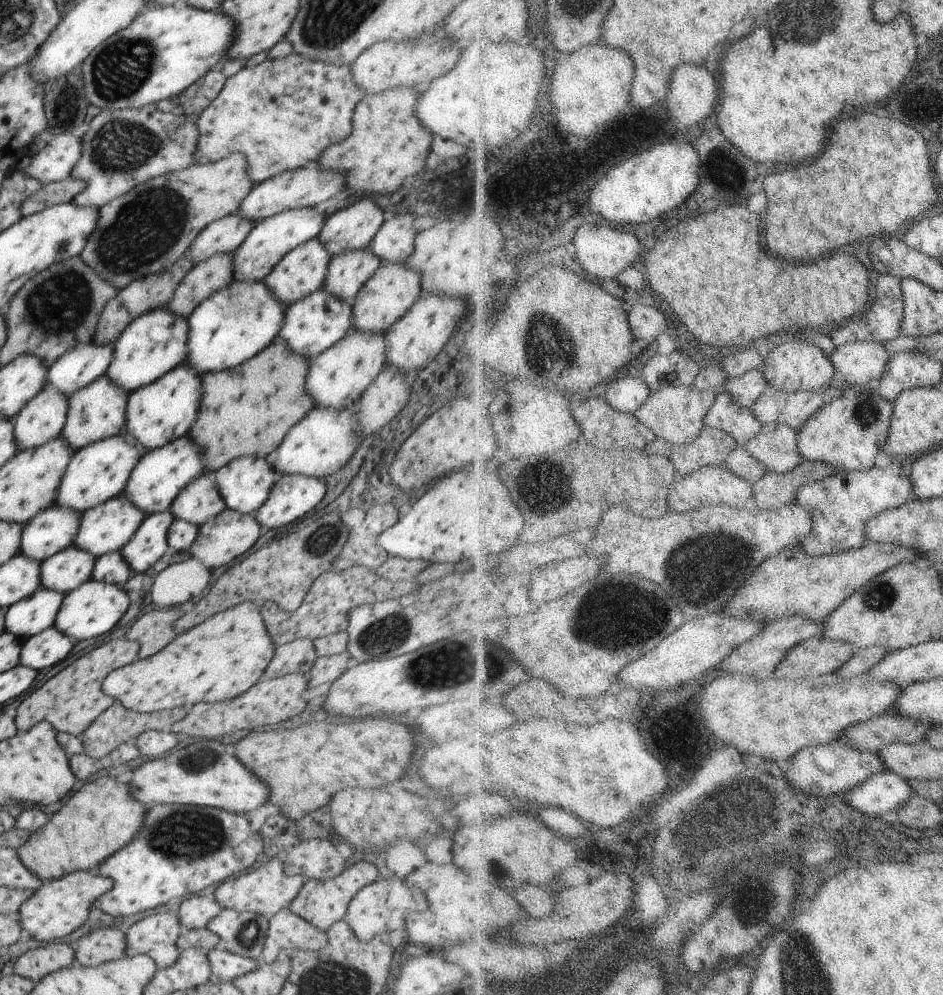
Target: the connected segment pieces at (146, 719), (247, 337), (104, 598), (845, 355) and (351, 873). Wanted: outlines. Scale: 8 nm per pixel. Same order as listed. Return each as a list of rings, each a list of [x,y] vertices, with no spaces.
[[[115,700],[79,737],[84,754],[97,760],[143,732],[158,730],[158,714],[140,714]]]
[[[264,279],[233,280],[205,298],[187,318],[189,335],[186,363],[199,374],[234,368],[262,352],[282,328],[286,306],[269,291]]]
[[[90,578],[72,592],[65,594],[54,626],[74,639],[76,643],[81,640],[98,638],[118,625],[120,618],[126,614],[128,606],[130,606],[130,599],[124,589],[118,588],[118,585],[115,584]]]
[[[855,341],[839,347],[833,353],[832,359],[837,370],[846,377],[845,386],[855,391],[873,389],[887,371],[886,367],[889,366],[892,356],[883,344],[874,341]]]
[[[370,862],[349,863],[342,874],[328,880],[306,880],[301,891],[289,904],[288,908],[298,916],[313,924],[319,931],[326,932],[335,922],[345,919],[350,901],[358,894],[361,888],[372,884],[377,878],[376,866]]]

